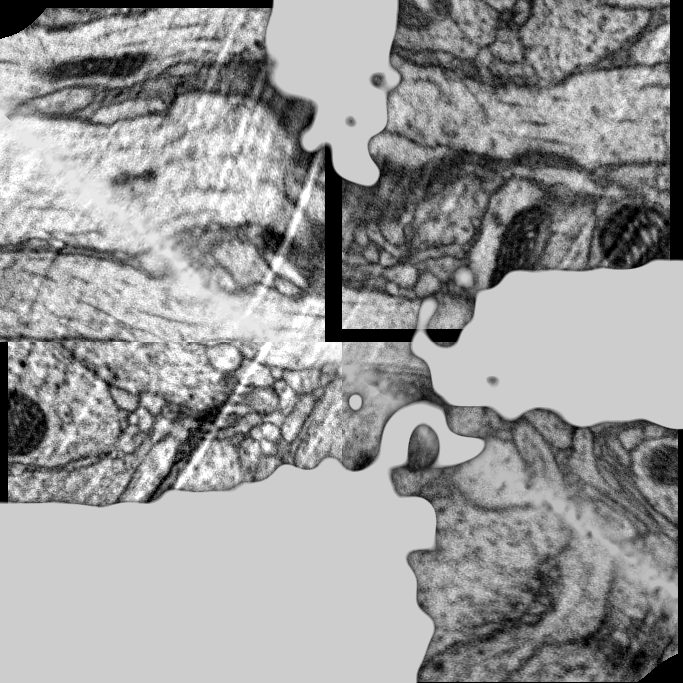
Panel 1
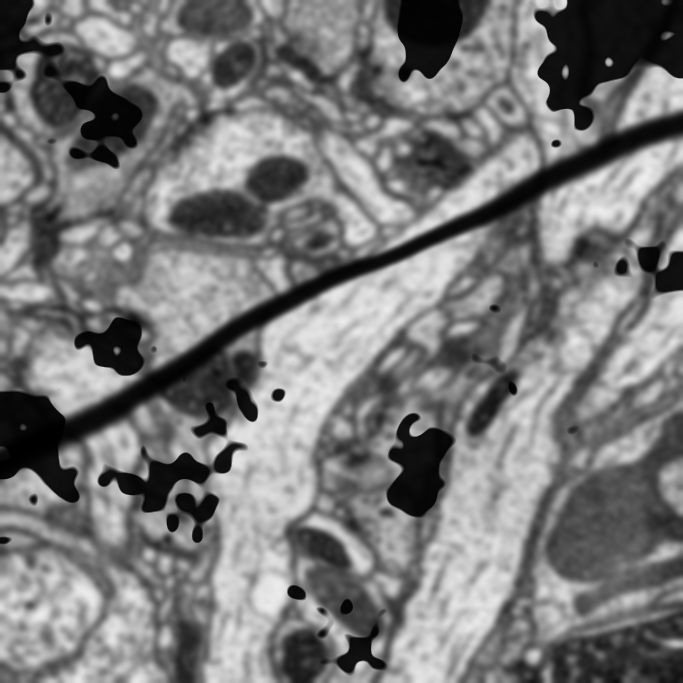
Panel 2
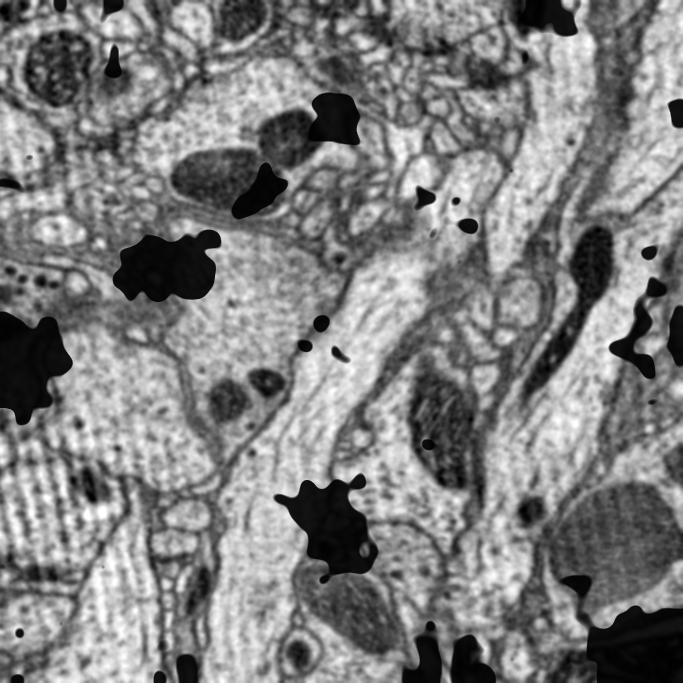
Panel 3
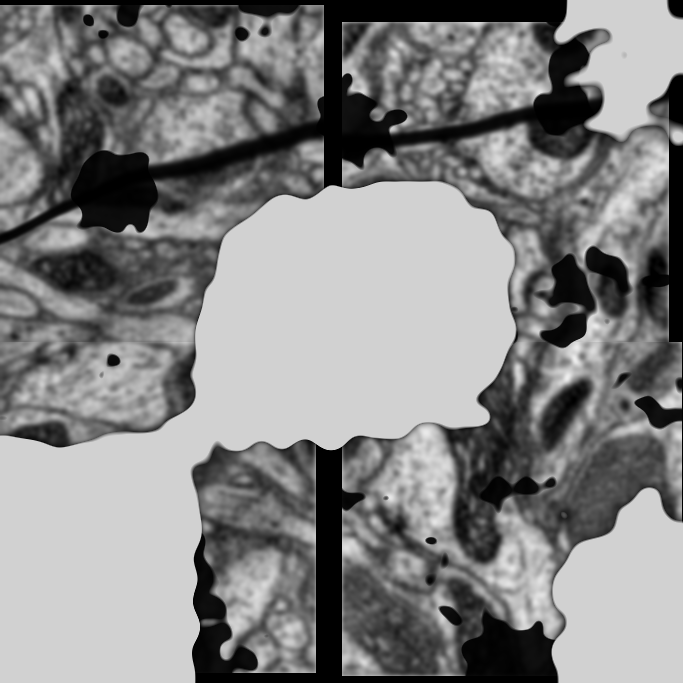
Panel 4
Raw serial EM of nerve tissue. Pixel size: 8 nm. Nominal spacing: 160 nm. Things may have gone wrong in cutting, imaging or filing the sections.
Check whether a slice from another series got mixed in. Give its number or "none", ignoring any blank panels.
none

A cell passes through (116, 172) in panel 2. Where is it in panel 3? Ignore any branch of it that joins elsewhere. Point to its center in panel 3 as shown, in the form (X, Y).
(124, 88)

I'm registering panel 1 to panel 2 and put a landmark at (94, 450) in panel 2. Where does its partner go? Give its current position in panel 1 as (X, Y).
(545, 472)

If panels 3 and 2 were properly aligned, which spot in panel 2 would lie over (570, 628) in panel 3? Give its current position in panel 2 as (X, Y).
(567, 614)

